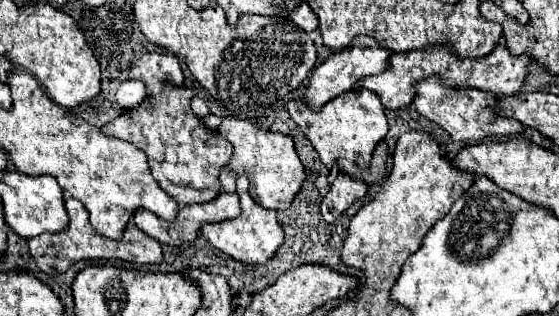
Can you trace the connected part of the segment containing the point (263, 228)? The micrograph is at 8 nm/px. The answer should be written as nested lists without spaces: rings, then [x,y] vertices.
[[[241,175],[237,179],[237,193],[241,197],[241,209],[243,213],[237,219],[229,219],[223,223],[207,223],[201,233],[207,237],[207,241],[219,249],[221,253],[227,253],[229,257],[233,257],[235,261],[241,261],[245,265],[263,265],[265,261],[269,261],[279,245],[283,243],[283,229],[277,221],[277,213],[257,207],[257,203],[251,199],[249,195],[249,181],[245,175]]]

